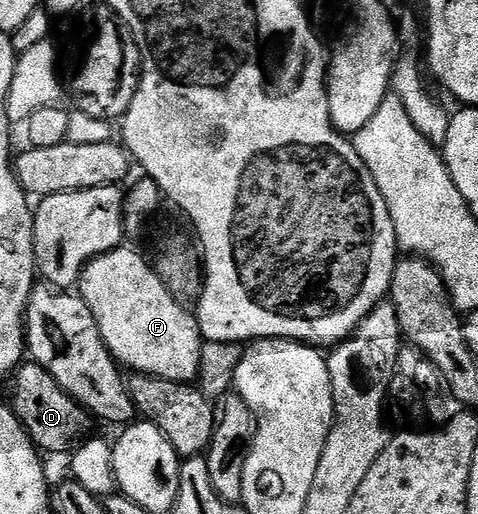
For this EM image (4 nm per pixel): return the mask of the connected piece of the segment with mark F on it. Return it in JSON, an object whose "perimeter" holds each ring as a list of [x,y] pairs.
{"perimeter":[[[129,246],[115,248],[101,256],[94,257],[84,268],[80,276],[78,294],[90,306],[90,314],[94,322],[98,322],[98,330],[104,339],[104,345],[112,351],[117,364],[136,374],[157,376],[173,380],[179,384],[195,381],[200,375],[200,345],[202,337],[195,315],[188,312],[181,301],[166,290],[162,278],[158,278],[155,267],[140,252]]]}

